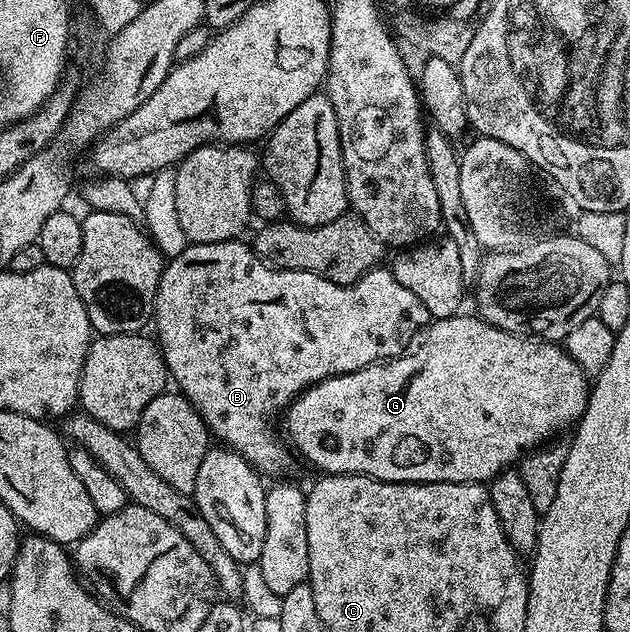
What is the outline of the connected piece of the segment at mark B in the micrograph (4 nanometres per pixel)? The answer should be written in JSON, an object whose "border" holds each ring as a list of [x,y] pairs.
{"border":[[[234,239],[231,241],[220,241],[219,243],[190,243],[179,255],[168,258],[167,264],[161,270],[159,287],[157,288],[157,298],[153,301],[152,320],[157,321],[157,337],[162,357],[165,359],[165,368],[178,390],[197,409],[197,413],[205,420],[210,434],[217,437],[218,442],[224,443],[233,452],[252,465],[258,473],[268,475],[268,473],[285,473],[293,465],[294,454],[290,446],[284,440],[277,438],[277,433],[273,430],[273,416],[280,414],[289,408],[301,393],[304,393],[310,385],[318,385],[320,381],[325,381],[328,377],[338,377],[344,373],[354,373],[360,369],[365,369],[369,365],[378,364],[382,359],[402,356],[400,337],[409,337],[413,329],[428,326],[431,318],[427,307],[420,302],[415,294],[403,287],[398,279],[395,279],[392,268],[378,267],[363,275],[353,285],[336,285],[331,283],[326,277],[315,275],[311,271],[299,271],[298,269],[278,269],[266,263],[260,256],[254,254],[248,244],[244,245],[244,240]]]}

